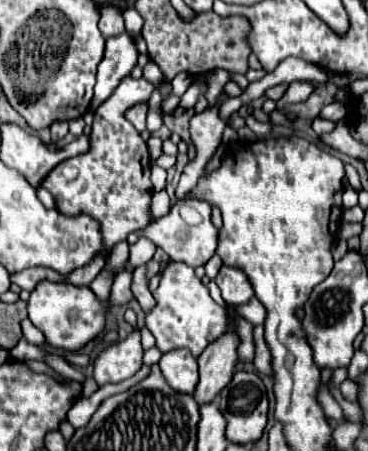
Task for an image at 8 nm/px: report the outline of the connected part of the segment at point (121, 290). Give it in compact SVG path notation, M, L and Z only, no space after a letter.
M121 270L111 286L111 306L119 306L119 304L127 304L133 294L131 294L131 282L133 282L133 272L129 270Z

